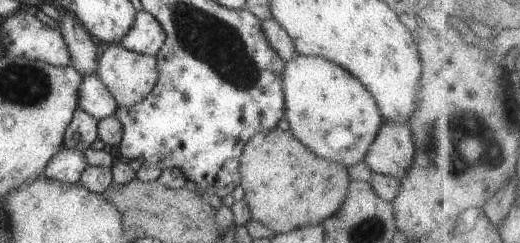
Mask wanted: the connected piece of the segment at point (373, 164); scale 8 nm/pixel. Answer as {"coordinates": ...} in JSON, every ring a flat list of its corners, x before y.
{"coordinates":[[383,119,364,162,373,173,382,173,399,181,412,166,415,144,409,122,388,122]]}

